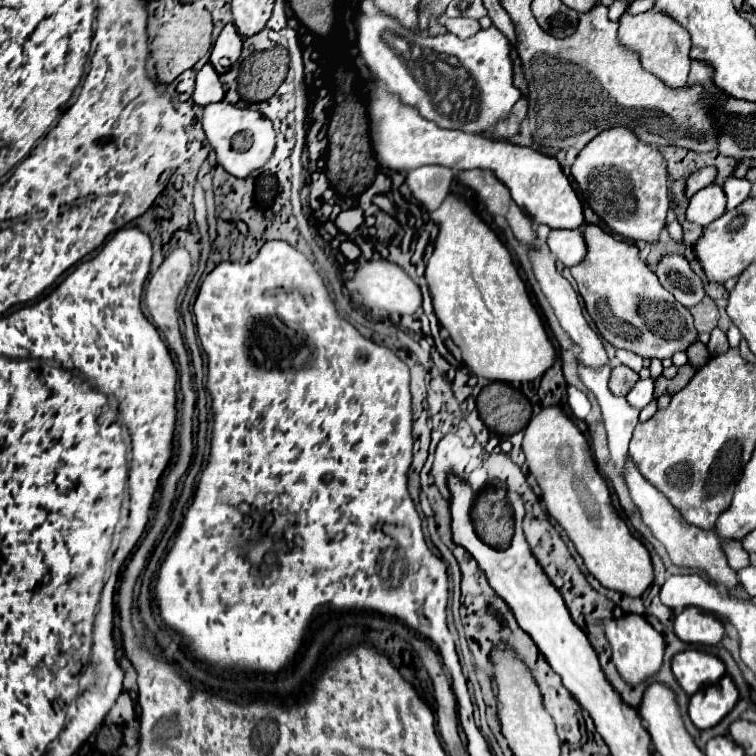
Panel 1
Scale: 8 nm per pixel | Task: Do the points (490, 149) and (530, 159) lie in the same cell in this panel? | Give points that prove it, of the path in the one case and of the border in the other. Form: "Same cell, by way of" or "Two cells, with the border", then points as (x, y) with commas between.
Same cell, by way of (508, 167)

